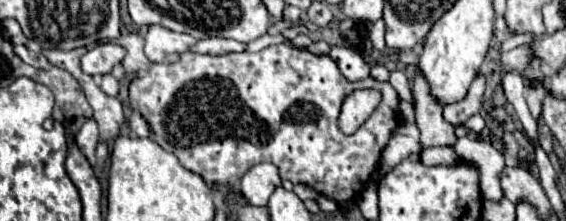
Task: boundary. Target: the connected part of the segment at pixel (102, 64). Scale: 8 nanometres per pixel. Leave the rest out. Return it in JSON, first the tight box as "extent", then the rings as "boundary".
{"extent":[82,44,126,76],"boundary":[[[98,44],[82,56],[82,70],[90,76],[110,74],[116,64],[122,62],[126,50],[118,44]]]}

